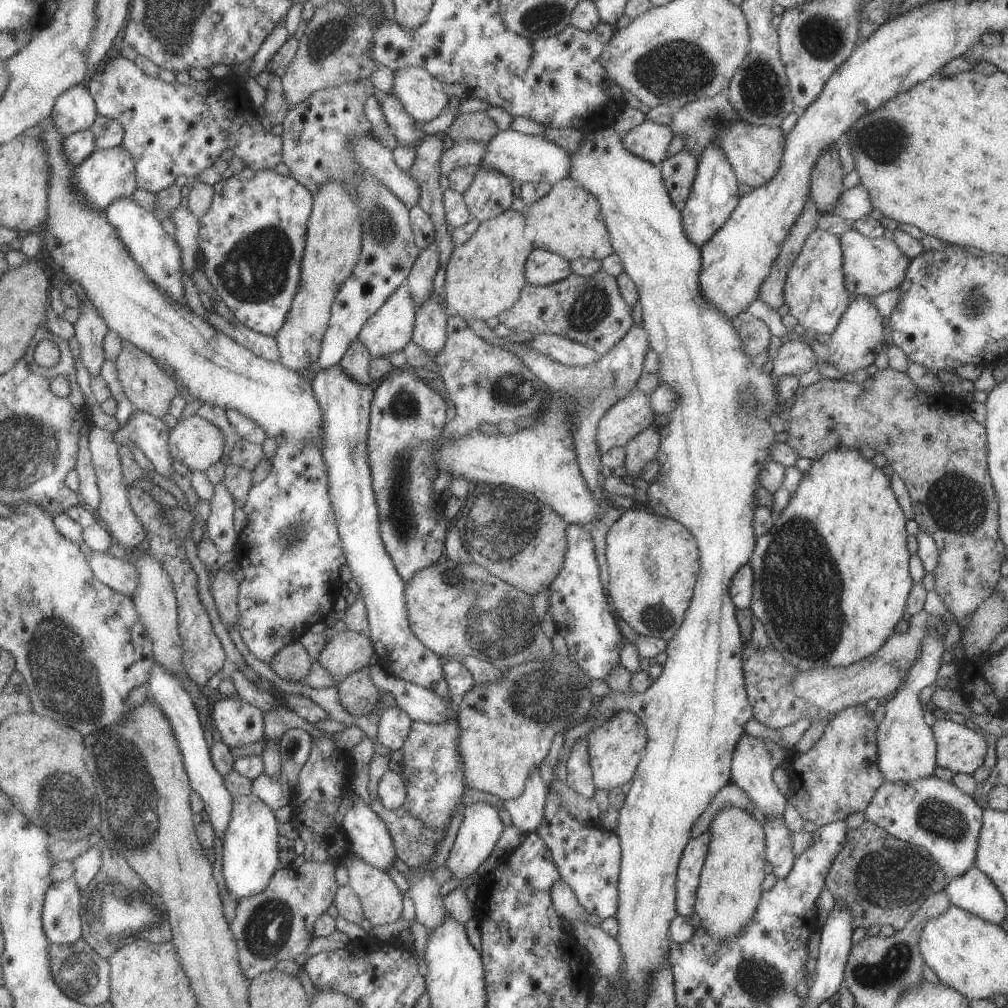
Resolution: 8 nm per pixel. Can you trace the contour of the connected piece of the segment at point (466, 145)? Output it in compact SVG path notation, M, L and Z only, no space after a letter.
M477 141L450 142L442 156L441 174L449 179L450 174L455 169L460 169L467 165L479 166L484 153L484 146L483 143L478 143Z

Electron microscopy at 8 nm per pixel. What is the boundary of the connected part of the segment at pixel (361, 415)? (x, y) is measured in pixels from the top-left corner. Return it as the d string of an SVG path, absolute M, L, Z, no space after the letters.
M342 364L331 368L316 370L311 381L315 394L322 404L324 412L324 431L326 438L322 448L323 456L330 472L330 493L338 518L338 527L343 539L343 546L348 558L347 566L353 574L353 579L361 588L360 594L365 599L371 628L370 638L374 642L379 664L385 666L397 678L411 681L419 686L434 690L442 697L455 699L450 694L450 686L444 671L444 660L434 650L431 650L411 628L406 599L406 580L399 574L394 558L387 550L382 537L382 512L378 505L374 489L374 478L369 456L368 436L372 419L372 406L375 398L375 385L366 385L351 376Z

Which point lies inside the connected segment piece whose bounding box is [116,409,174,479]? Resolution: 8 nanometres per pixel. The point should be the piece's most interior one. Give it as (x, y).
(149, 433)

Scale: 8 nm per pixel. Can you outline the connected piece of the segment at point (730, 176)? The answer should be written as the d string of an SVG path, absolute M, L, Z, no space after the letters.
M714 142L707 145L698 158L692 189L680 212L682 216L683 234L700 249L715 231L729 218L731 211L737 206L739 182L721 147Z

